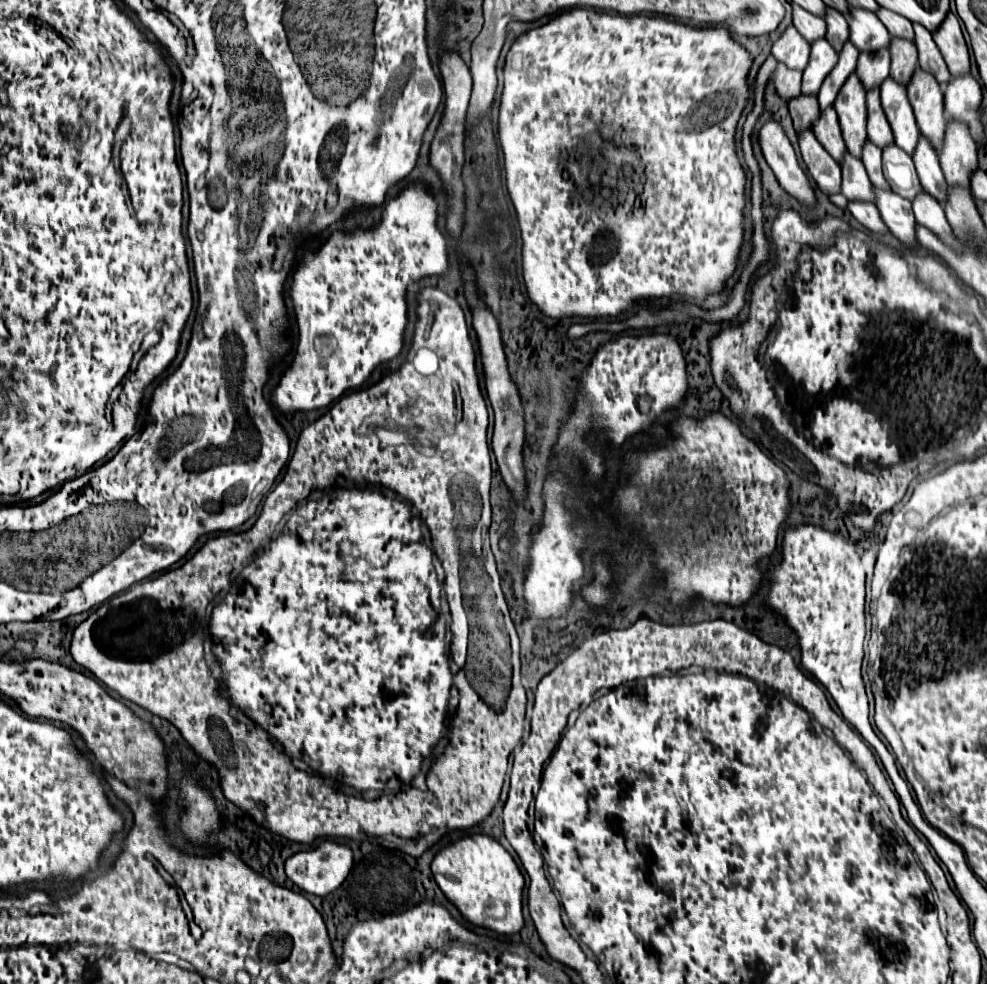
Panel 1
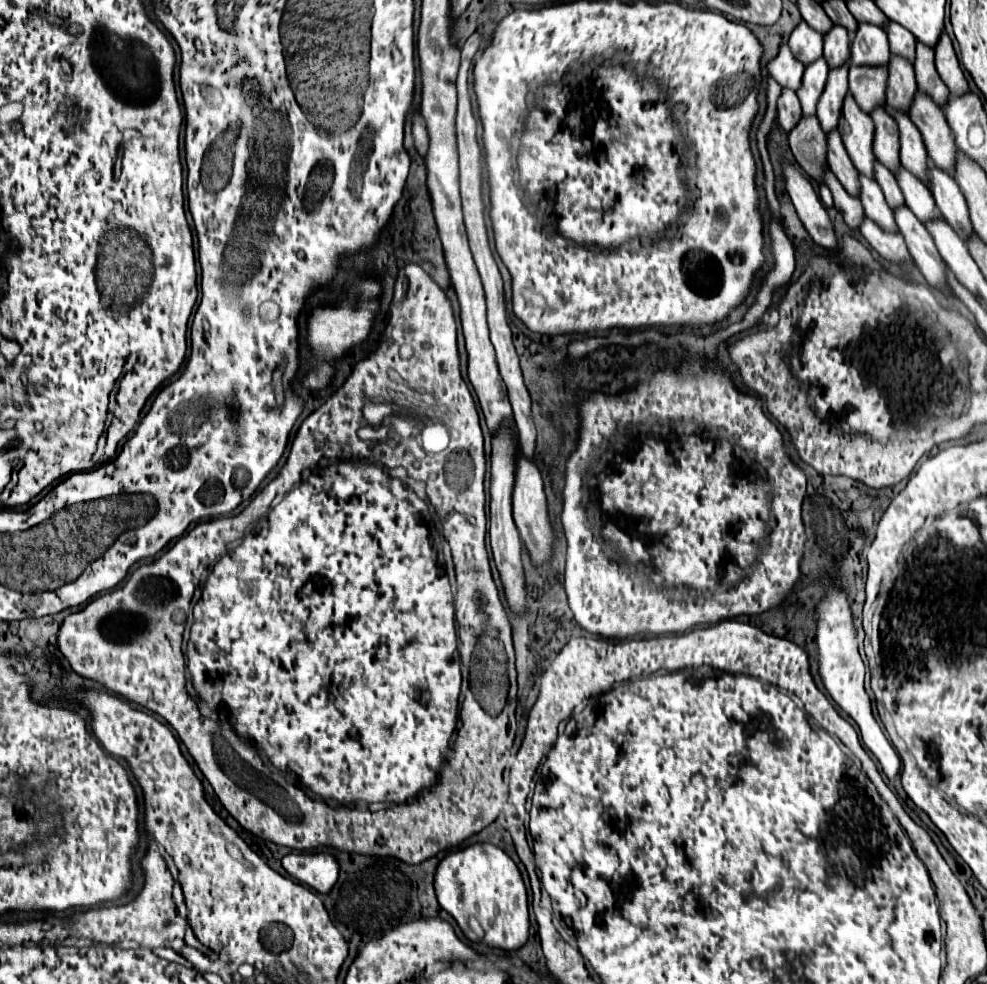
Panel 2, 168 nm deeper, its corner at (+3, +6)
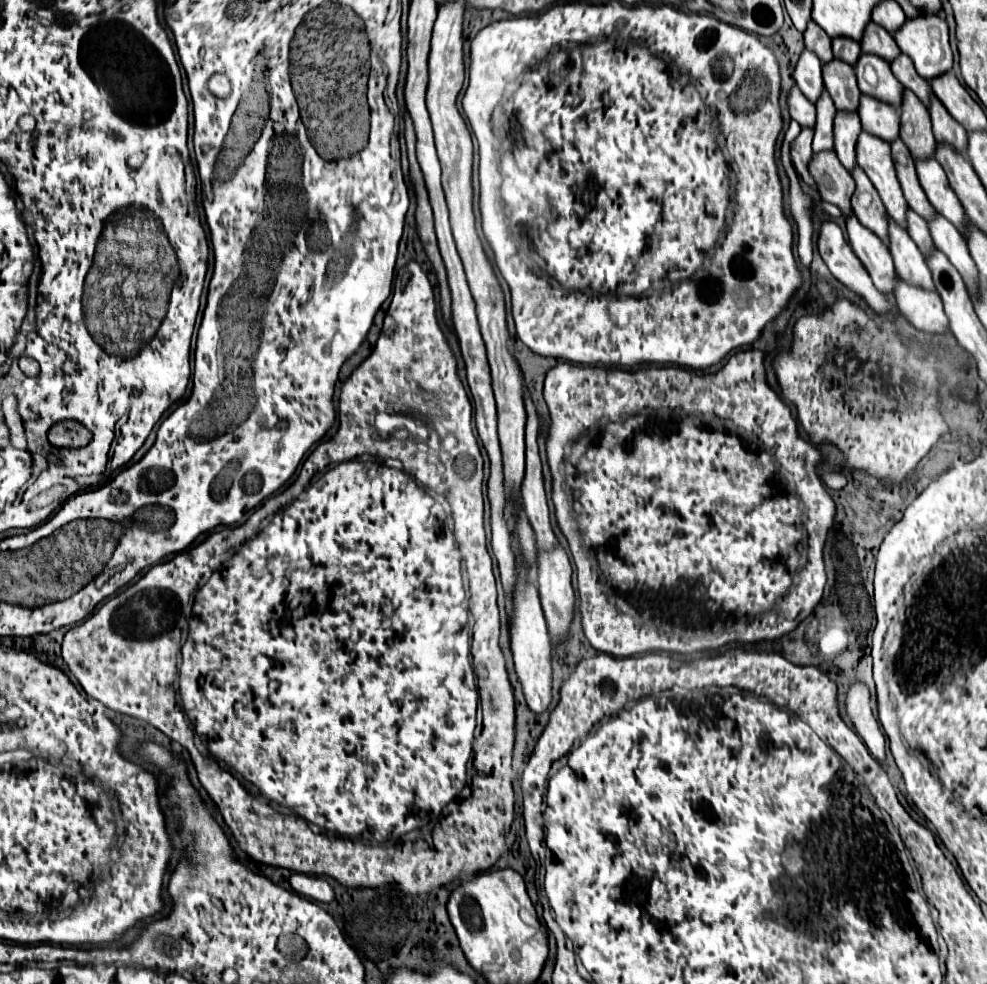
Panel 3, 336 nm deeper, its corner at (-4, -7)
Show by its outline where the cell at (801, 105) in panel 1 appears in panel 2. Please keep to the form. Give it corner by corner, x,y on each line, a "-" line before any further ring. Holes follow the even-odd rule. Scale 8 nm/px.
815,116
801,118
797,128
789,134
789,146
797,164
819,184
823,184
823,172
827,166
827,134
821,132

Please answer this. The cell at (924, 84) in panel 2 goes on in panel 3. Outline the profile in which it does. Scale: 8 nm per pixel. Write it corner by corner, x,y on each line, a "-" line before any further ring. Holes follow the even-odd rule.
932,93
928,113
930,113
930,119
932,119
932,129
934,129
936,139
950,143
954,149
958,149
962,153
966,149
966,129
960,127
960,123
952,119
948,109
944,109
940,105
940,99
934,93

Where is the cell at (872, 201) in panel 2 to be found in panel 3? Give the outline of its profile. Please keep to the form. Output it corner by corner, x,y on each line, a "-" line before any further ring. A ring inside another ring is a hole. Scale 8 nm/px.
888,217
888,249
894,259
896,273
902,279
906,279
914,285
920,285
924,289
934,289
930,269
926,267
920,249
910,239
906,229
896,225
896,221
892,221
892,217

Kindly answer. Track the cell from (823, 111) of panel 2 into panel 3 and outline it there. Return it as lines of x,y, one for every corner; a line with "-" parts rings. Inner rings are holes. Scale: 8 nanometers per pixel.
838,111
834,117
834,151
840,159
840,163
846,169
852,169
856,165
856,139
862,131
858,113
854,111

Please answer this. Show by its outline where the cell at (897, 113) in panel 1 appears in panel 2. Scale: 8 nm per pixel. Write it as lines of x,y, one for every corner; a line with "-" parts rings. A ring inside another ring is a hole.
885,104
887,112
893,112
897,124
899,124
899,134
901,134
901,164
905,170
909,170
913,176
917,176
923,184
929,186
929,156
923,144
923,138
915,124
909,120
899,110
893,110

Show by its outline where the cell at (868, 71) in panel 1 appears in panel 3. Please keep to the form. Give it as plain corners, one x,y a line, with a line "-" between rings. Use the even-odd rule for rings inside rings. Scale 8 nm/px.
870,95
860,97
858,115
862,121
862,129
870,135
876,135
884,141
894,141
900,129
900,115
898,107
882,103
880,99
872,99

